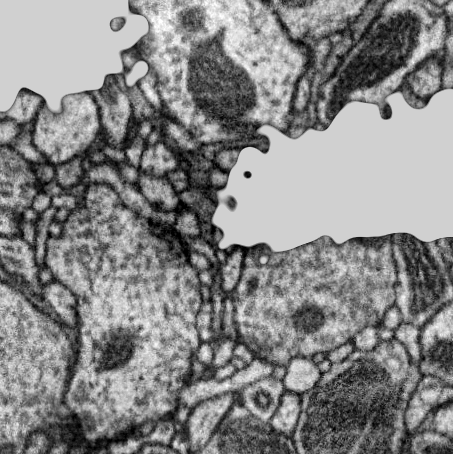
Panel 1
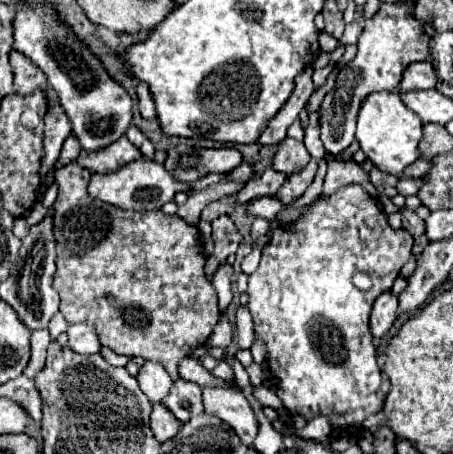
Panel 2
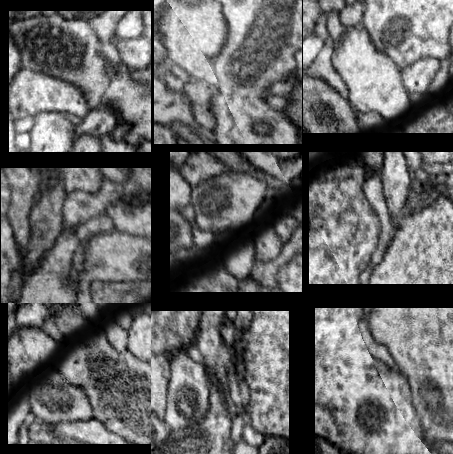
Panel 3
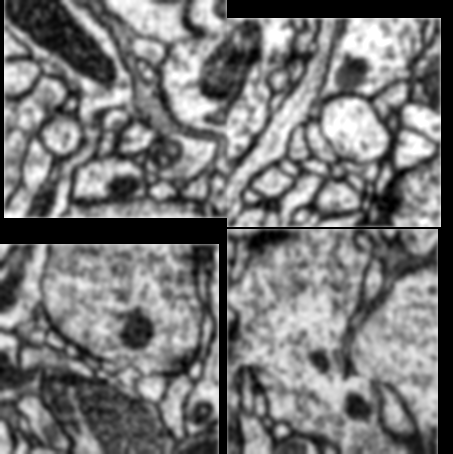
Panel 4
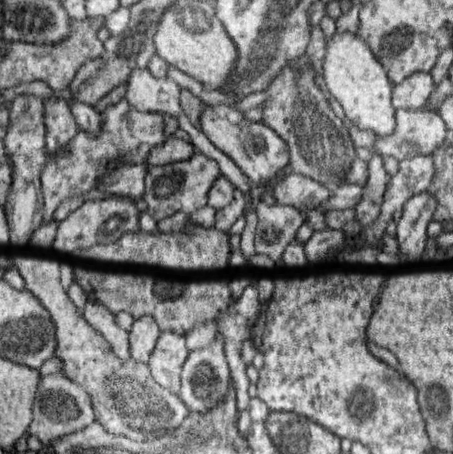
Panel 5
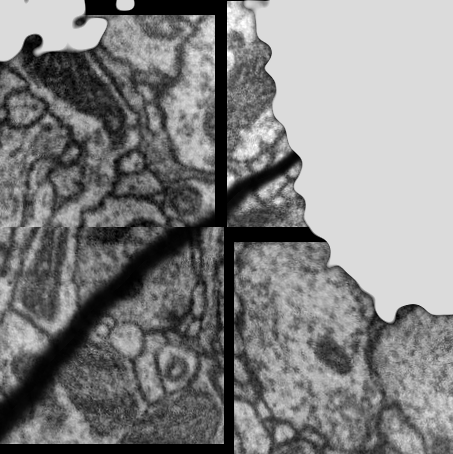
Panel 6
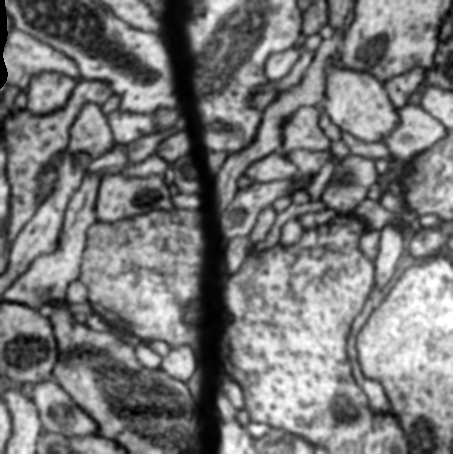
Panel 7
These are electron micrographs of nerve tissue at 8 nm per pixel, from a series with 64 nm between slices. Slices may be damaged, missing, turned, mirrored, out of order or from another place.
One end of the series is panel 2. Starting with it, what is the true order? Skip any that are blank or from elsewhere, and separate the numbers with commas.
2, 1, 6, 4, 7, 3, 5

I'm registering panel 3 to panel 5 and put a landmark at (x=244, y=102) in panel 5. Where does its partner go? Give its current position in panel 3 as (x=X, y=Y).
(x=251, y=88)

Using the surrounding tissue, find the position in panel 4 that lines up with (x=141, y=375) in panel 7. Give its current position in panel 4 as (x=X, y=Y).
(x=117, y=393)

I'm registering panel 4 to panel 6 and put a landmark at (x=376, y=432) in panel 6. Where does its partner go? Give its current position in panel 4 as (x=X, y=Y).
(x=377, y=433)

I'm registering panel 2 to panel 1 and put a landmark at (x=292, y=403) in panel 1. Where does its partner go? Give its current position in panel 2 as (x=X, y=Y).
(x=160, y=403)

